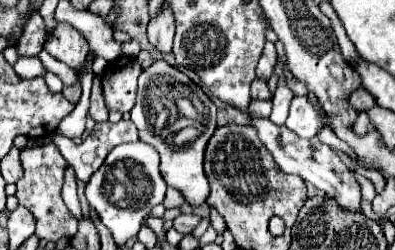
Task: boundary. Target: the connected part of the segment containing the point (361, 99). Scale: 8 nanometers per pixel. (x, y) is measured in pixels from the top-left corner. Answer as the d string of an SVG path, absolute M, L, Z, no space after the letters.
M360 87L360 89L356 89L356 91L350 95L350 105L352 105L358 113L362 113L362 111L368 111L370 107L374 107L376 101L374 101L374 97L372 97L368 91L364 91L364 89Z

